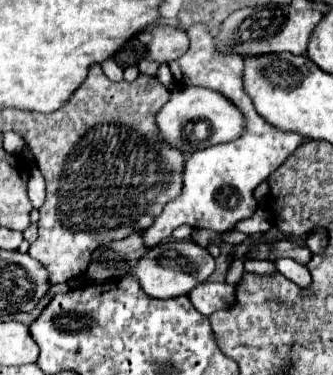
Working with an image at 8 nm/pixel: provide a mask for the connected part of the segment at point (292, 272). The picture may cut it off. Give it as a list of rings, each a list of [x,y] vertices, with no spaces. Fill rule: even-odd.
[[[281,259],[281,261],[275,261],[275,267],[281,275],[285,275],[295,285],[299,285],[299,287],[309,287],[311,285],[311,275],[309,275],[305,265],[299,265],[293,259]]]

